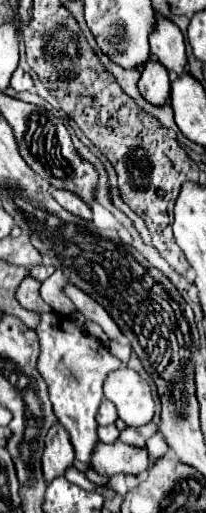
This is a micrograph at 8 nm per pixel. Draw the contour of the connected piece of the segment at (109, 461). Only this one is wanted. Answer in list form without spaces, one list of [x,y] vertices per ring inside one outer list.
[[[115,441],[111,445],[97,443],[91,467],[105,477],[113,477],[117,473],[139,475],[149,467],[149,461],[145,449],[125,445],[123,441]]]

